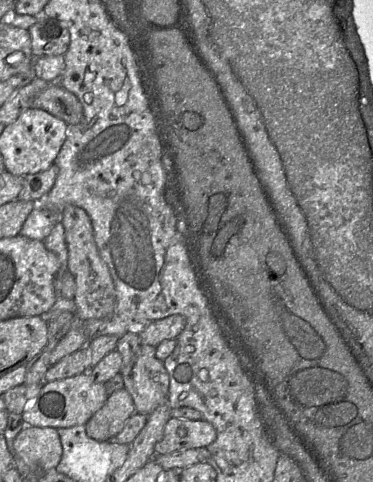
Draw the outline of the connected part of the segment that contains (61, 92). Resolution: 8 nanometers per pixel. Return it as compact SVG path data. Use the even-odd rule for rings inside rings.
M49 84L33 100L31 107L47 111L67 125L83 120L83 108L78 98L62 85Z

